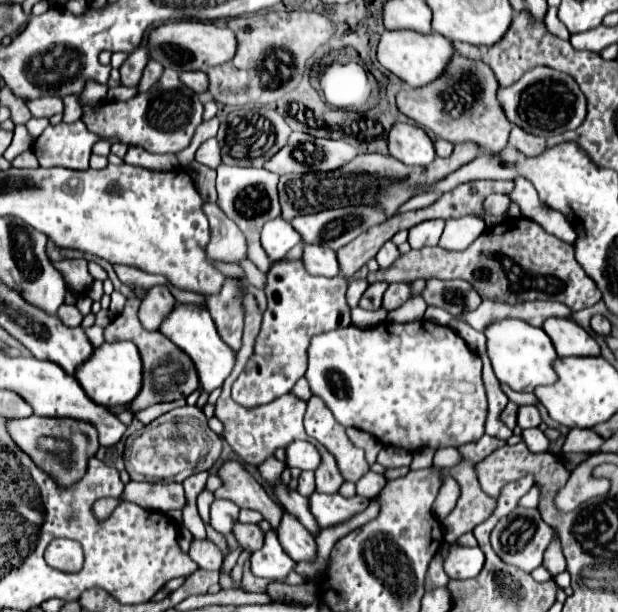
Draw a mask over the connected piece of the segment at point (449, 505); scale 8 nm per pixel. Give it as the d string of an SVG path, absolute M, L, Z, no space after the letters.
M447 475L432 507L432 512L439 521L442 521L454 509L459 496L458 483L450 475Z

